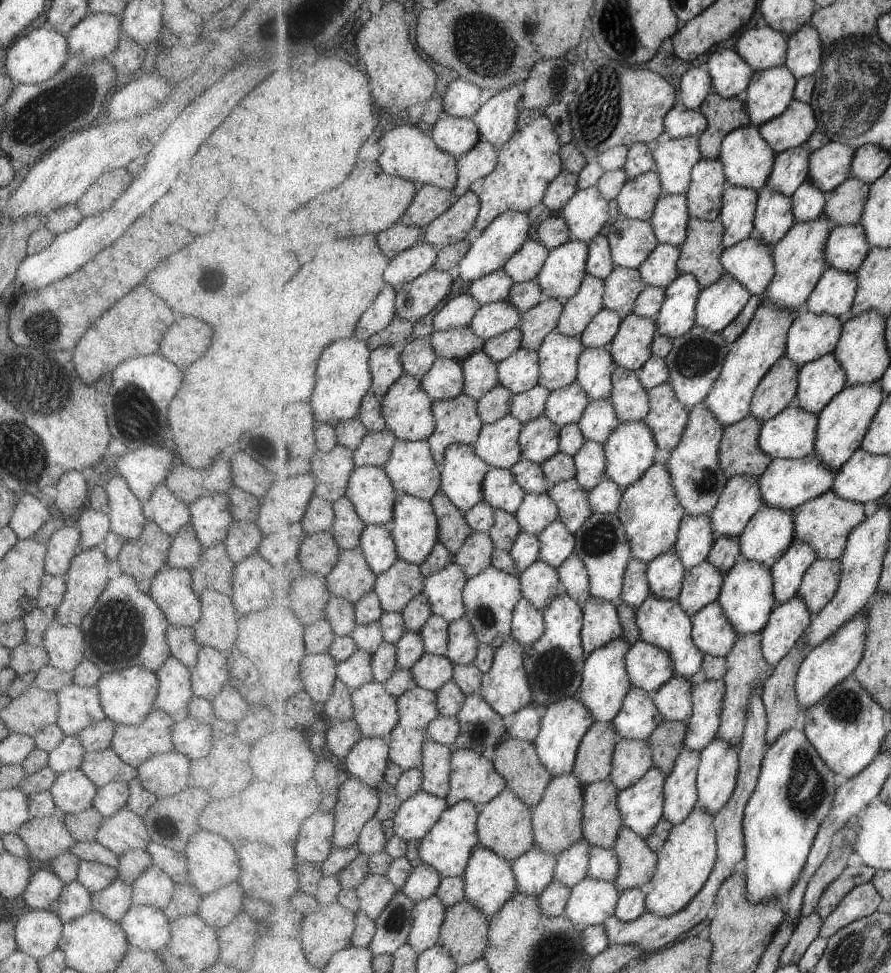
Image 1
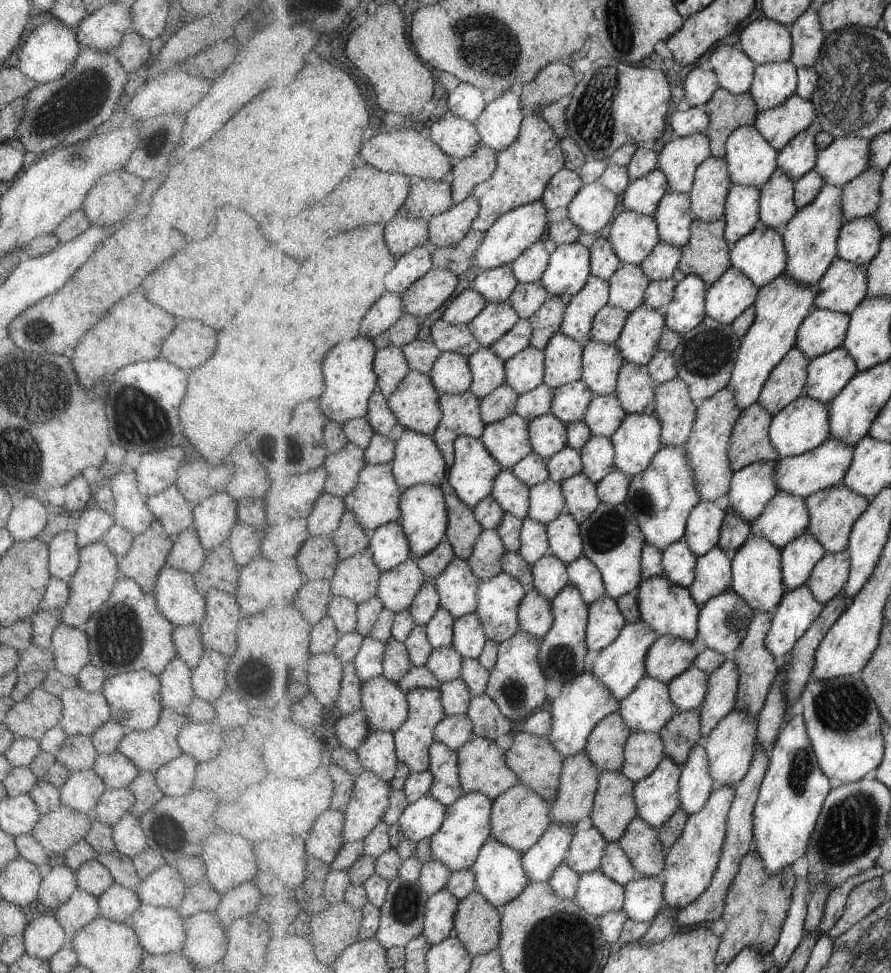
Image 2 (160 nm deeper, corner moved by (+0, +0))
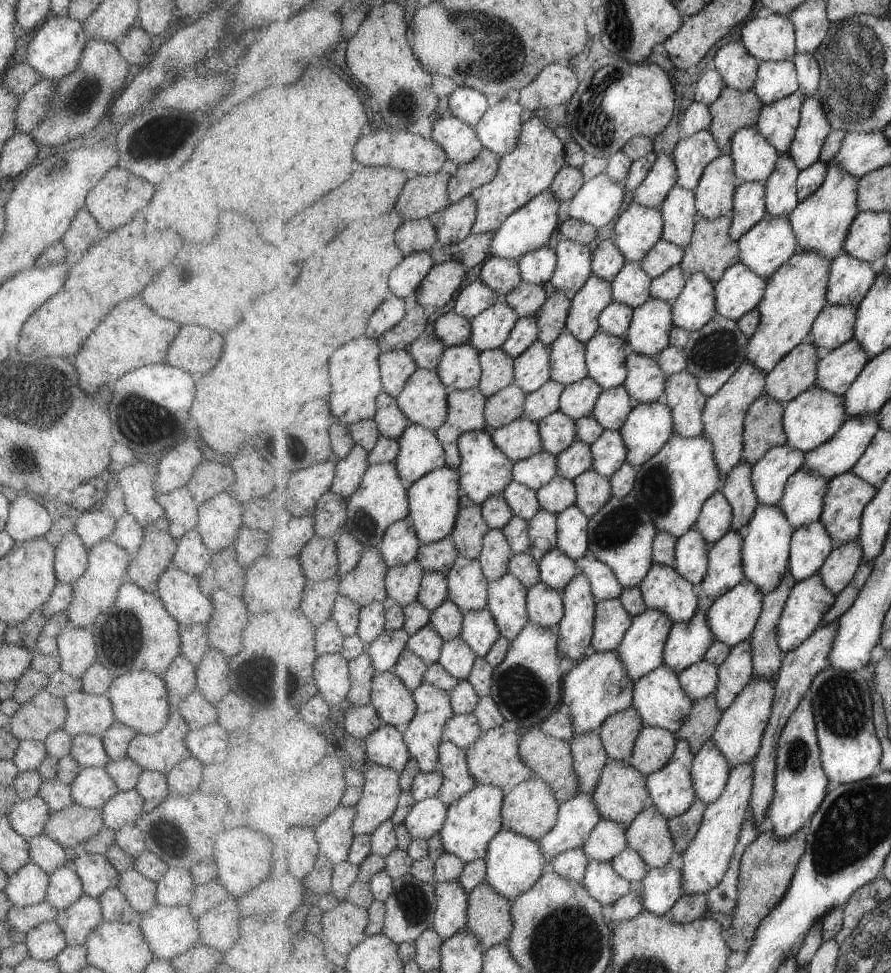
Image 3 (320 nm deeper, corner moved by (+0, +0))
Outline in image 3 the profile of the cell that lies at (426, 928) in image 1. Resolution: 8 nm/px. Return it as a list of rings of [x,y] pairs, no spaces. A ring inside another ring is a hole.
[[[459,879],[435,886],[437,913],[433,928],[441,938],[449,939],[468,929],[469,893]]]

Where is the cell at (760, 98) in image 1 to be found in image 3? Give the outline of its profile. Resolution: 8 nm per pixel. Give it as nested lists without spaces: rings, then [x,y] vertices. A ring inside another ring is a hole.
[[[764,61],[758,69],[754,92],[764,105],[777,103],[800,91],[796,65],[789,61]]]

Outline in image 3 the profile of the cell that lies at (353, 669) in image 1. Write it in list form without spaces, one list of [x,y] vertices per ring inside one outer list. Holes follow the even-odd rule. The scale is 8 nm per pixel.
[[[386,629],[377,640],[369,644],[366,651],[371,656],[377,674],[394,671],[397,660],[408,649],[409,640],[409,632],[405,629]]]

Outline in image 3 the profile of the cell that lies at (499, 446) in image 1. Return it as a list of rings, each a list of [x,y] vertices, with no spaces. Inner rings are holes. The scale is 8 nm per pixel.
[[[526,417],[517,418],[515,422],[502,428],[488,428],[488,431],[497,448],[514,463],[544,451],[538,423]]]

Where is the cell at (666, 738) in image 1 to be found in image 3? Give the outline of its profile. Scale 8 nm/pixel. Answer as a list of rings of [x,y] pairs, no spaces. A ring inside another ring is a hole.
[[[715,693],[695,701],[691,714],[687,716],[681,730],[676,733],[677,738],[685,738],[691,746],[693,754],[699,753],[701,748],[712,739],[723,714],[724,712],[721,712],[721,708],[717,704]]]

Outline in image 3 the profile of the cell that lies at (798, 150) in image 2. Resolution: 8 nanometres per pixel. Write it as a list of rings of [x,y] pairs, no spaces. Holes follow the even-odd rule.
[[[806,96],[796,139],[793,140],[789,150],[789,156],[795,160],[800,171],[821,160],[825,140],[833,130],[823,108],[823,102],[818,96]]]

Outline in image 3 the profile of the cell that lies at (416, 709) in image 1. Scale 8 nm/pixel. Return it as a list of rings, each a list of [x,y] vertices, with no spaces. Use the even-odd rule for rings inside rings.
[[[424,683],[413,691],[413,698],[417,704],[417,715],[411,720],[409,728],[403,734],[405,744],[407,744],[412,758],[417,760],[422,773],[438,773],[441,768],[439,748],[444,742],[443,730],[445,730],[445,724],[455,716],[451,704],[451,693]]]

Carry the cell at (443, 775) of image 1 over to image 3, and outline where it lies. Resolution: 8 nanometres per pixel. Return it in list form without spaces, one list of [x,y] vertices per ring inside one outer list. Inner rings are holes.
[[[444,741],[441,744],[439,758],[439,772],[443,773],[445,783],[437,796],[445,805],[452,806],[478,786],[477,780],[469,772],[466,750],[453,742]]]

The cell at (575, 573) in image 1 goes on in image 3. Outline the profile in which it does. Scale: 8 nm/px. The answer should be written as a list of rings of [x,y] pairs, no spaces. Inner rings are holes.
[[[588,555],[578,559],[577,566],[579,574],[589,578],[593,596],[597,602],[621,597],[625,589],[617,580],[613,568],[610,568],[605,562]]]

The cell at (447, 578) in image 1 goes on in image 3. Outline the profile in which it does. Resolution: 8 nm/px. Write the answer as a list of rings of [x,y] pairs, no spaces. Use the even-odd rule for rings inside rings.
[[[460,555],[453,569],[447,573],[449,599],[463,612],[488,609],[488,585],[484,569],[478,559]]]

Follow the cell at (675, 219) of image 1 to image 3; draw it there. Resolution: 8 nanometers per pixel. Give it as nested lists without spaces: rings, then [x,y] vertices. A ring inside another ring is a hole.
[[[677,185],[665,198],[660,210],[665,222],[662,238],[683,248],[689,247],[700,218],[696,208],[695,193]]]

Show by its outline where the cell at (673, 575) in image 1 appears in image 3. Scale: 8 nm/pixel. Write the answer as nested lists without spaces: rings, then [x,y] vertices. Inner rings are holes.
[[[696,528],[677,540],[675,570],[699,587],[709,571],[709,552],[712,544]]]

